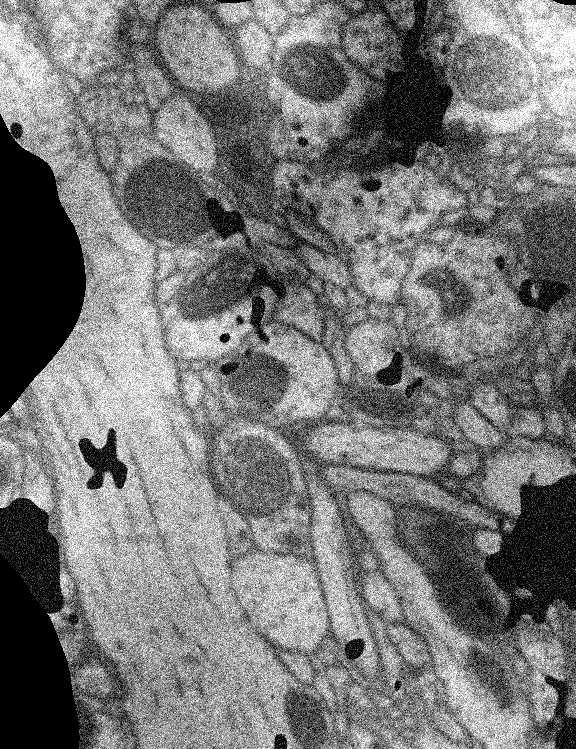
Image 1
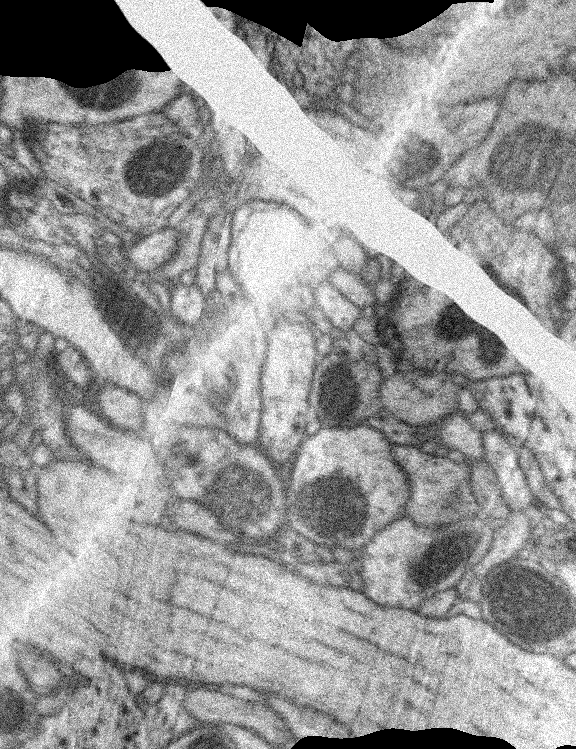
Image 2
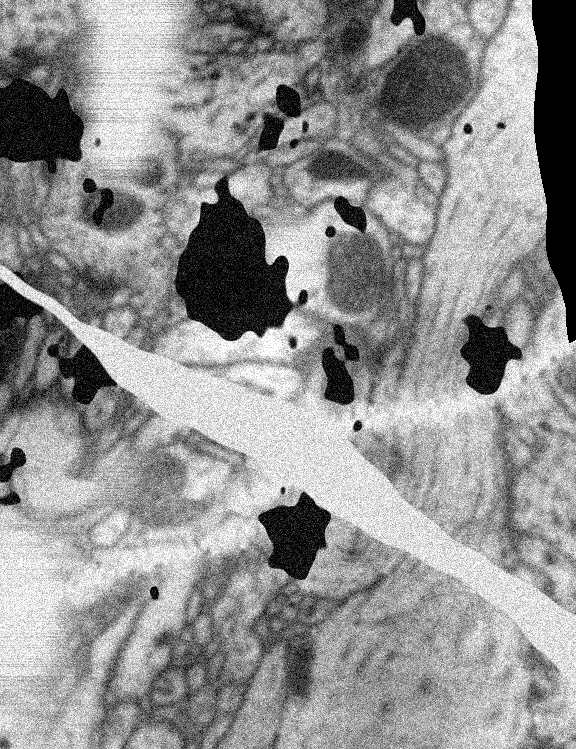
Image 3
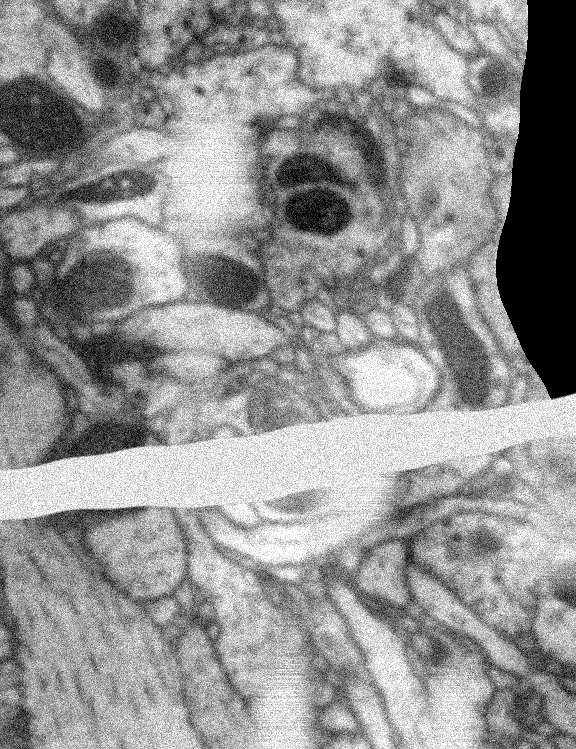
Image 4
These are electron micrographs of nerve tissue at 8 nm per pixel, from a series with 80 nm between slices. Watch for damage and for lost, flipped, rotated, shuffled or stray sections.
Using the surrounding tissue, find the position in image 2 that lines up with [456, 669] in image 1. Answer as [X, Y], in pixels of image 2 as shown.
[64, 315]

